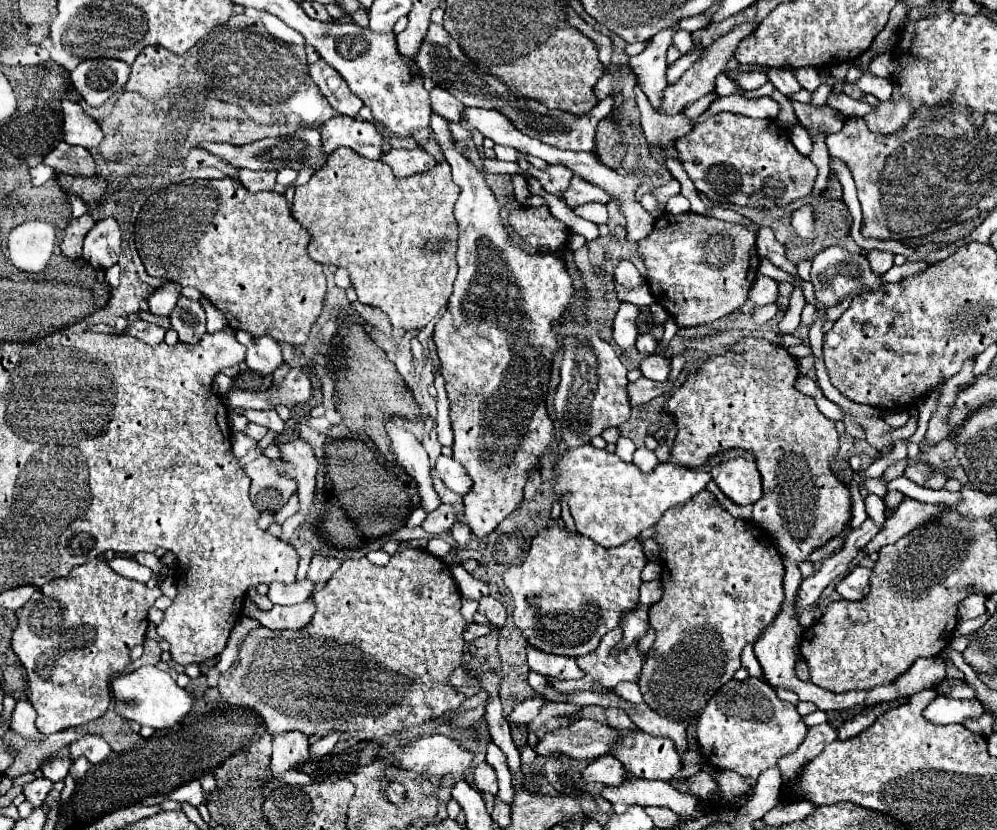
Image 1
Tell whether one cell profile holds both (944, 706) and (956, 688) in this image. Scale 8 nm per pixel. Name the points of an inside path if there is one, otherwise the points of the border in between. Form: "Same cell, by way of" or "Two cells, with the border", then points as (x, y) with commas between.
Two cells, with the border (947, 694), (948, 696), (954, 697), (955, 699), (977, 699)

